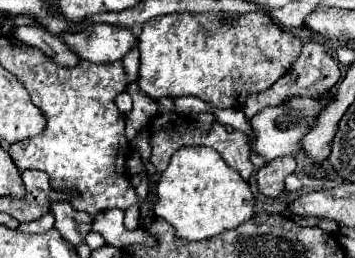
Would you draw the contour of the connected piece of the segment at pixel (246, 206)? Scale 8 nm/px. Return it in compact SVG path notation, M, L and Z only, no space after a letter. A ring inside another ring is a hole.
M183 147L183 149L179 149L179 151L171 157L169 167L161 173L161 177L159 177L159 181L157 181L157 197L159 197L159 201L155 203L155 215L161 217L161 219L165 219L167 223L171 223L171 225L175 227L175 235L181 237L181 239L187 239L187 241L203 241L203 239L215 237L215 235L219 235L219 233L223 233L223 231L227 231L227 229L233 229L233 227L237 227L237 225L249 221L249 219L255 215L255 195L253 195L249 183L247 183L243 177L239 177L239 173L237 173L235 169L229 169L229 165L225 165L225 161L221 161L219 153L217 153L215 149L209 149L209 147Z

